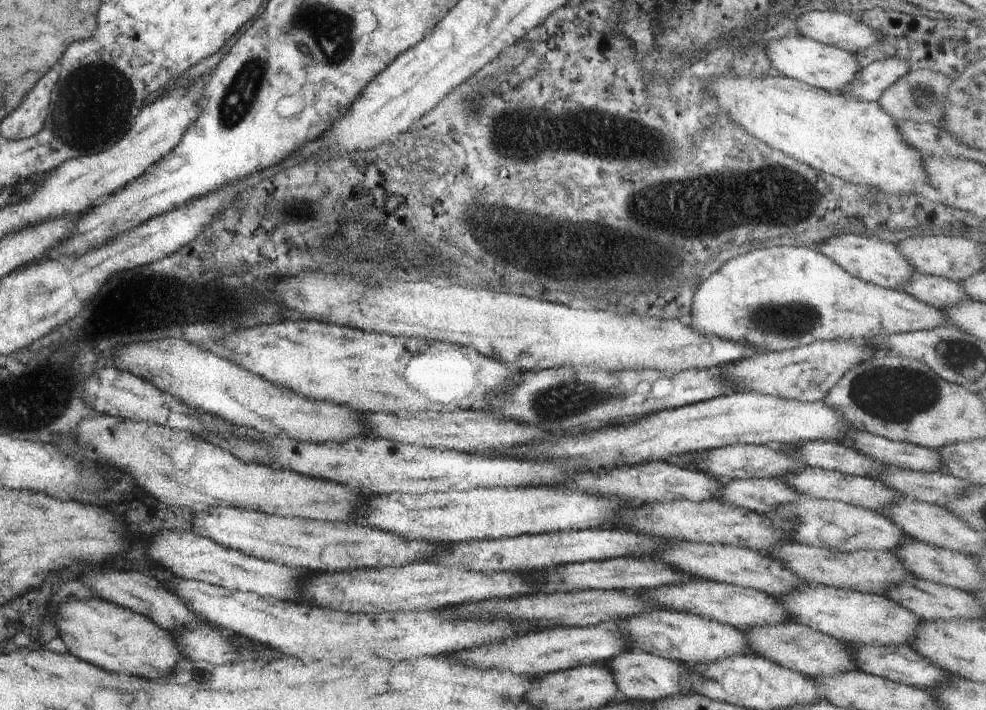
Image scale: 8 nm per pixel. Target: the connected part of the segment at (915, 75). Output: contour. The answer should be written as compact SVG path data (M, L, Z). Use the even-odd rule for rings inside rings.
M918 69L903 74L892 86L889 86L880 95L877 103L895 121L914 121L917 123L930 123L943 126L944 105L947 100L947 92L952 82L944 73Z

